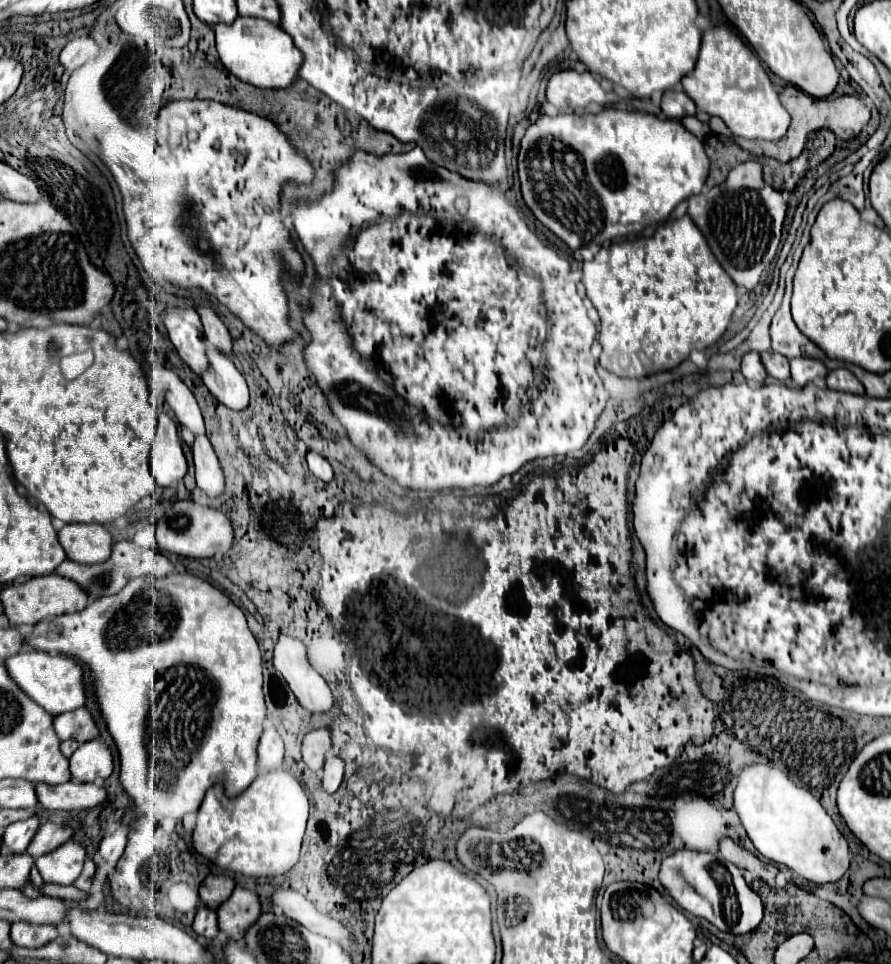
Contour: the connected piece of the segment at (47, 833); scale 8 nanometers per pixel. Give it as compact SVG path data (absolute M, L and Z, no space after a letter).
M44 822L44 824L40 824L38 834L32 838L32 842L30 842L26 852L32 858L38 858L42 854L48 854L56 846L62 846L70 838L72 838L72 828L60 826L60 824L54 824L54 822Z

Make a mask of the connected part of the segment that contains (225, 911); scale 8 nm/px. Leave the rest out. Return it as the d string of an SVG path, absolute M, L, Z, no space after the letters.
M236 886L232 896L218 908L218 928L226 934L228 940L240 940L258 916L258 896L246 888Z

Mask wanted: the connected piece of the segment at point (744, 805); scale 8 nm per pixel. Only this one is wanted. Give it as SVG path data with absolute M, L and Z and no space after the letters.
M756 764L744 768L734 790L734 808L756 850L768 860L788 866L804 880L812 884L838 882L850 868L848 842L828 812L810 790L796 786L790 776L776 766Z

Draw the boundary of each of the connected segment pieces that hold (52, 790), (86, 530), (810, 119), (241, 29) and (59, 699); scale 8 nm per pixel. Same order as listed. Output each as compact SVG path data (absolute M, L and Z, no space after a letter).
M36 784L36 790L38 800L46 810L88 810L106 800L106 790L98 784Z
M66 524L58 532L66 558L80 564L100 564L110 558L112 536L102 524Z
M784 86L782 92L780 92L780 102L784 104L788 114L792 116L792 124L790 124L786 136L780 138L778 142L754 142L754 140L738 138L738 144L744 150L748 150L752 154L762 154L762 156L768 156L768 158L776 158L778 162L790 162L802 152L810 132L820 130L820 128L830 128L838 138L852 140L862 132L862 128L870 120L870 110L856 96L840 96L840 98L832 98L832 100L830 98L818 100L818 98L812 98L812 96L804 94L802 90L798 90L794 86Z
M236 18L234 24L218 24L214 26L216 32L216 48L220 54L222 64L228 72L232 72L236 78L240 78L246 84L260 86L260 88L288 88L298 80L298 70L304 62L304 54L294 46L290 34L286 34L280 26L266 22L262 18Z
M22 650L20 654L10 656L6 660L6 666L14 682L18 682L18 686L22 686L22 690L26 690L26 694L34 698L34 702L44 706L52 716L58 716L62 712L72 712L76 708L86 706L84 668L74 658L64 656L64 654L50 656L38 650Z

